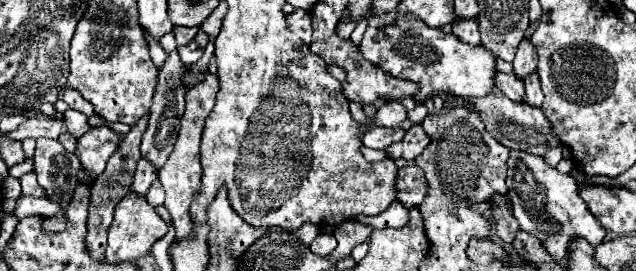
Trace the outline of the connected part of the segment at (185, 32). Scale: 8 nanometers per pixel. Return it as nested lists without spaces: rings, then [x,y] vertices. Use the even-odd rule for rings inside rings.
[[[174,27],[172,33],[174,33],[178,45],[188,45],[194,39],[194,35],[198,33],[198,27]]]

